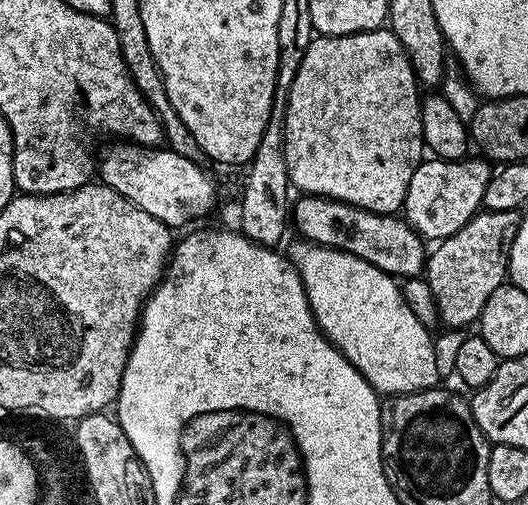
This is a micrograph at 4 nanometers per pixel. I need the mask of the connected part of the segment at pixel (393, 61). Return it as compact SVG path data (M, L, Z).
M377 26L364 32L351 32L347 36L318 35L312 39L303 54L294 81L287 89L289 101L283 106L284 113L284 149L286 170L289 172L289 183L301 194L313 198L324 198L330 202L340 202L355 208L360 208L369 214L397 214L402 211L407 194L407 186L411 182L411 174L420 166L426 155L427 147L423 136L423 118L421 117L421 99L417 94L419 81L413 70L413 63L405 53L405 47L393 31L385 26Z

